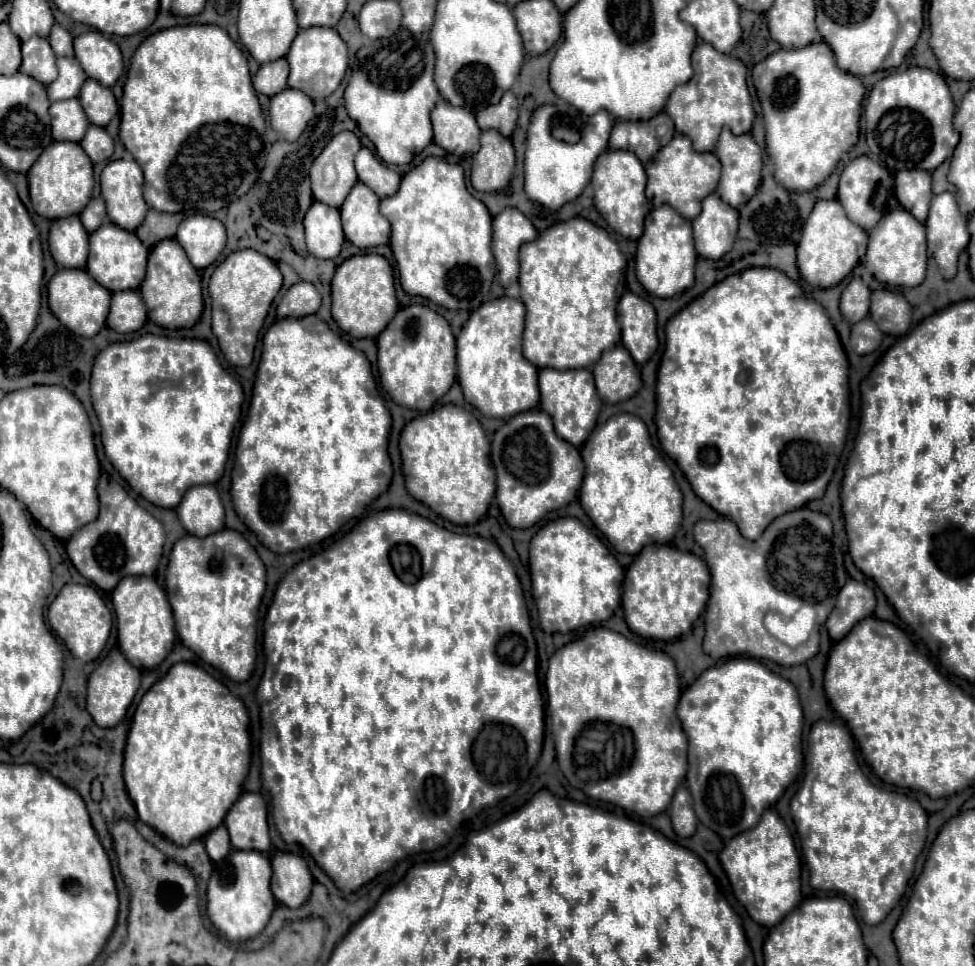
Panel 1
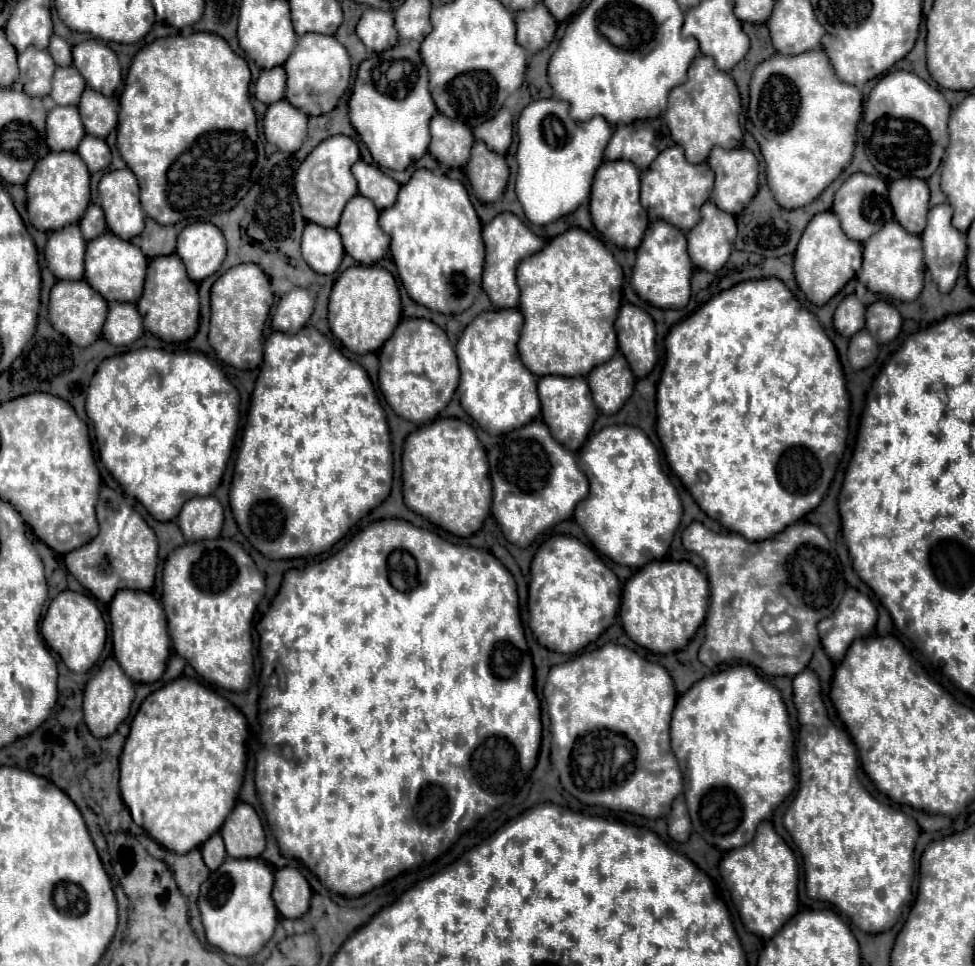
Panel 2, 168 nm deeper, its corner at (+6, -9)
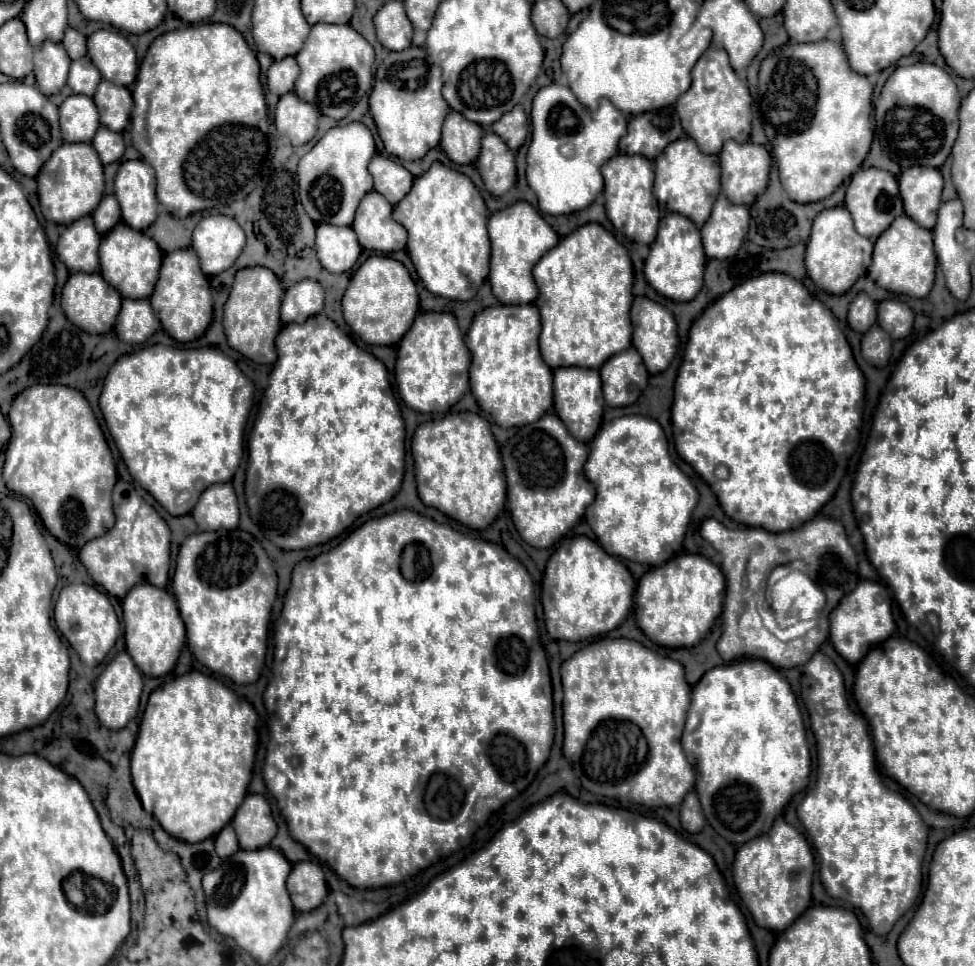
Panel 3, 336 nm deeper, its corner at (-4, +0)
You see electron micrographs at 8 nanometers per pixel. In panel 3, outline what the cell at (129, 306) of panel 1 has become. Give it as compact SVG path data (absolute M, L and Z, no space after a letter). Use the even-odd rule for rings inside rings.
M123 299L123 307L119 311L115 333L125 343L143 343L159 329L159 319L153 315L149 299L131 301Z

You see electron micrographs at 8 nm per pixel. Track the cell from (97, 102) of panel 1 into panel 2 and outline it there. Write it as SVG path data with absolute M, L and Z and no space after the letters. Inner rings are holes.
M85 88L79 102L79 112L87 134L97 138L107 138L107 134L117 126L117 104L91 88Z

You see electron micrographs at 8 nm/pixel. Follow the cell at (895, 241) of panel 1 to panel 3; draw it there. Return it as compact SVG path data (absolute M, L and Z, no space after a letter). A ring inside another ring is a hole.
M899 215L895 221L879 235L873 251L873 263L869 267L869 277L883 289L893 293L903 293L909 297L927 297L935 279L937 257L933 253L933 237L929 229L915 225L911 217Z

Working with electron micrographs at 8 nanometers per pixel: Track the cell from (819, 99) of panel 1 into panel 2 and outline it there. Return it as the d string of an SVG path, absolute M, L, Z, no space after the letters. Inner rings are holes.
M821 48L797 56L771 56L755 66L749 88L749 118L753 122L751 134L761 148L767 166L767 184L773 198L787 210L811 204L843 172L843 168L849 166L853 158L857 122L863 112L861 92L837 78L827 54Z

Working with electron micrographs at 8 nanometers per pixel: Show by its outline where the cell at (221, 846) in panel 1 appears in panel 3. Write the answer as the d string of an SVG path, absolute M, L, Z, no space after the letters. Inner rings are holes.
M231 825L223 827L223 829L217 833L217 837L215 837L215 851L217 851L217 855L219 855L221 859L227 859L227 857L231 857L237 849L239 849L239 845L237 845L237 835L235 835L233 827L231 827Z

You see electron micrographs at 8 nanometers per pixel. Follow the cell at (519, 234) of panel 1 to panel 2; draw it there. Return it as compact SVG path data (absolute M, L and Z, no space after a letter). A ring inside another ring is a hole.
M505 212L483 226L485 242L485 266L483 266L483 290L487 292L495 308L515 308L519 304L519 288L515 282L517 264L527 256L543 248L543 240L535 236L515 214Z

